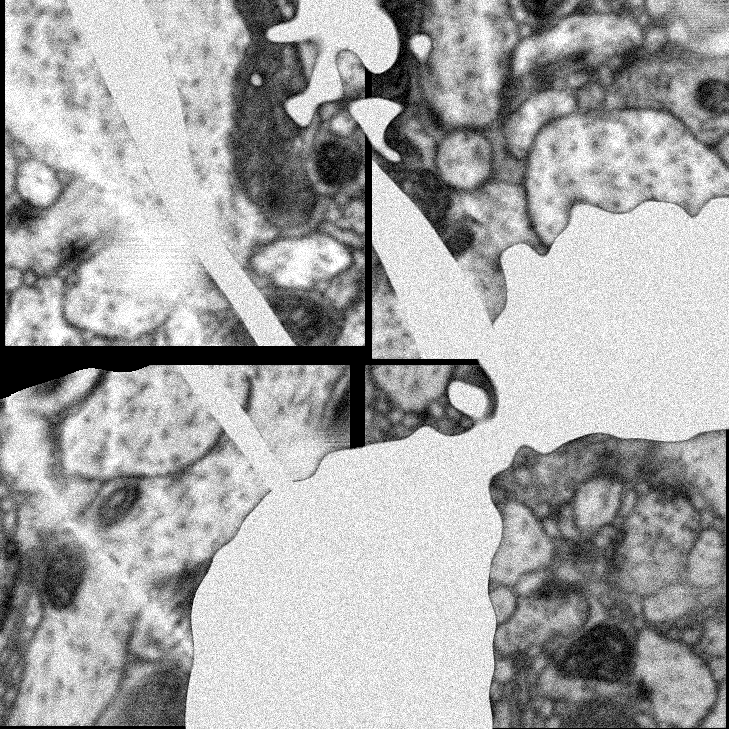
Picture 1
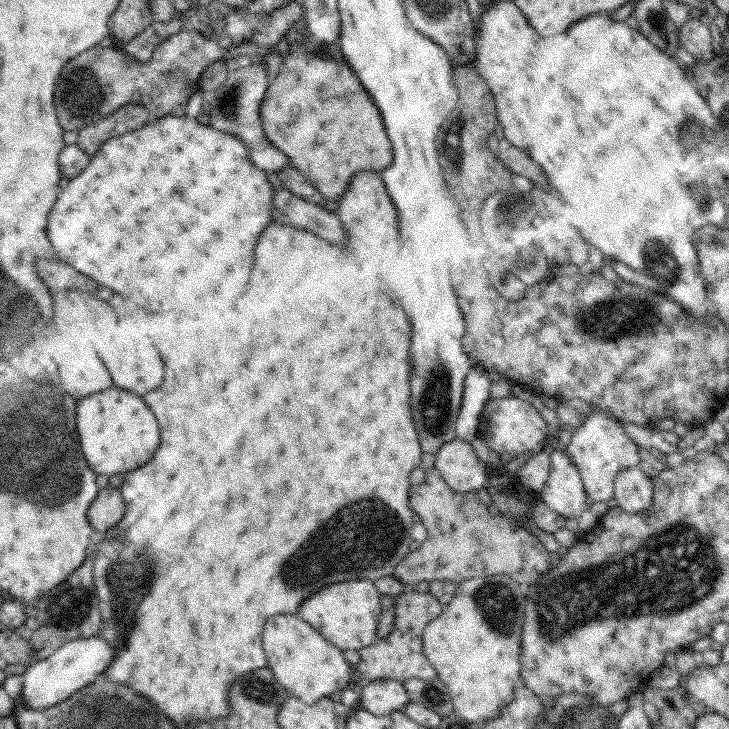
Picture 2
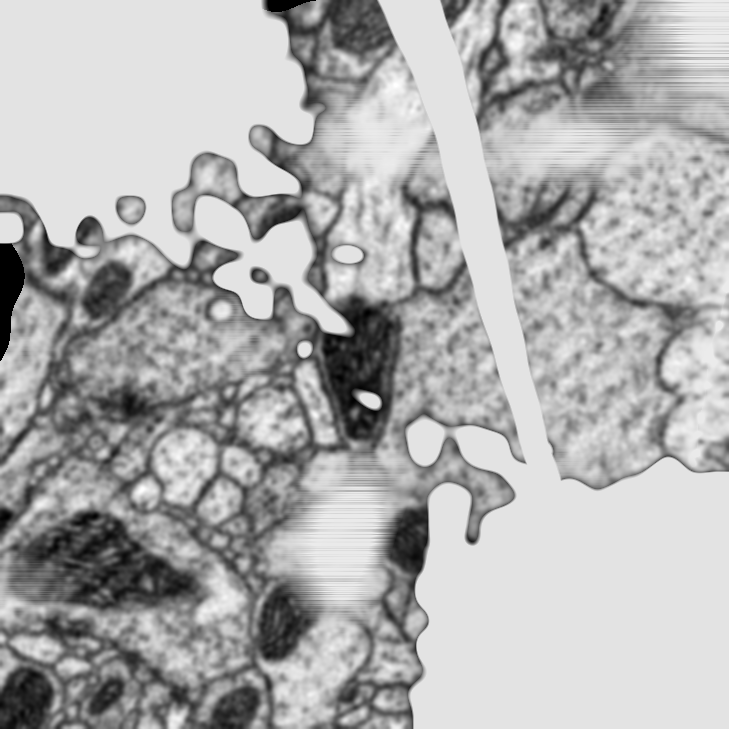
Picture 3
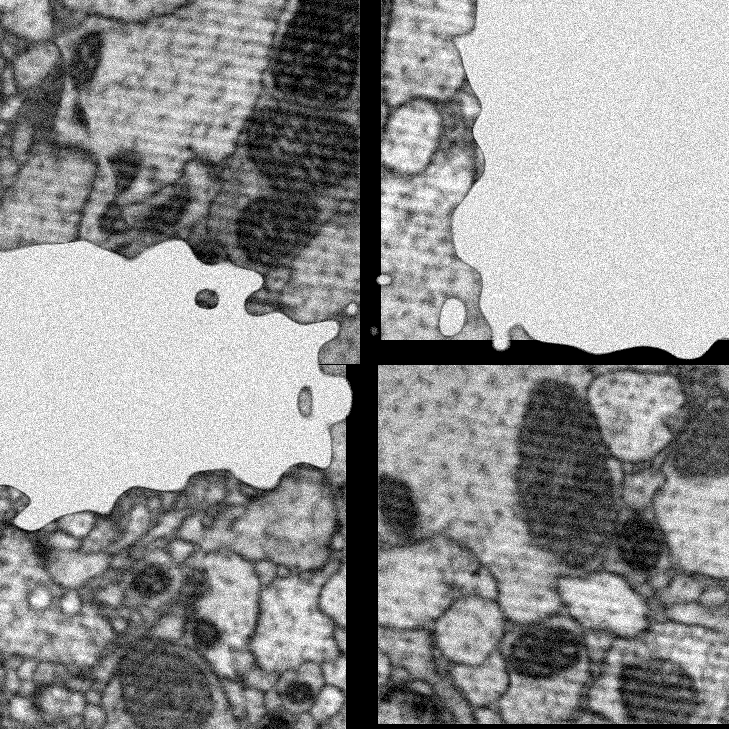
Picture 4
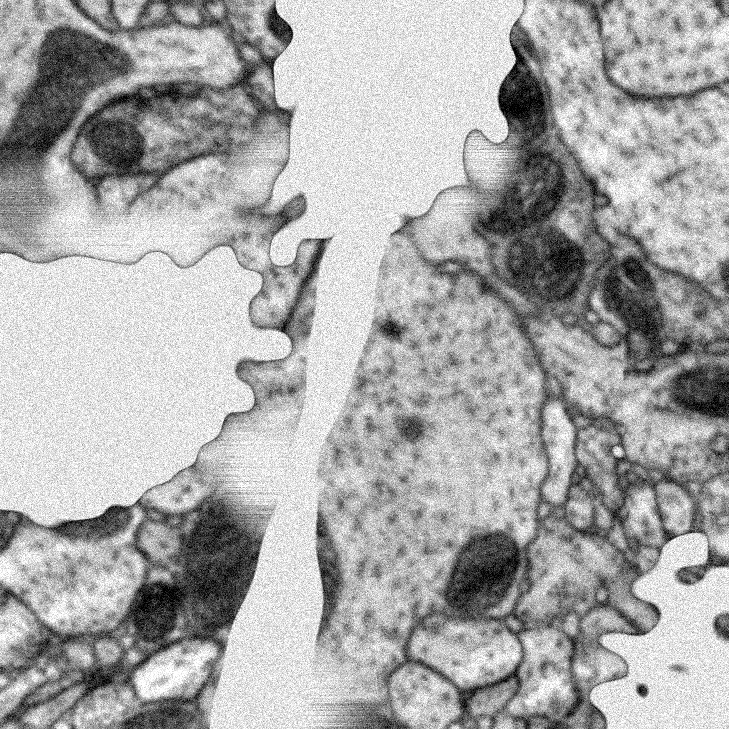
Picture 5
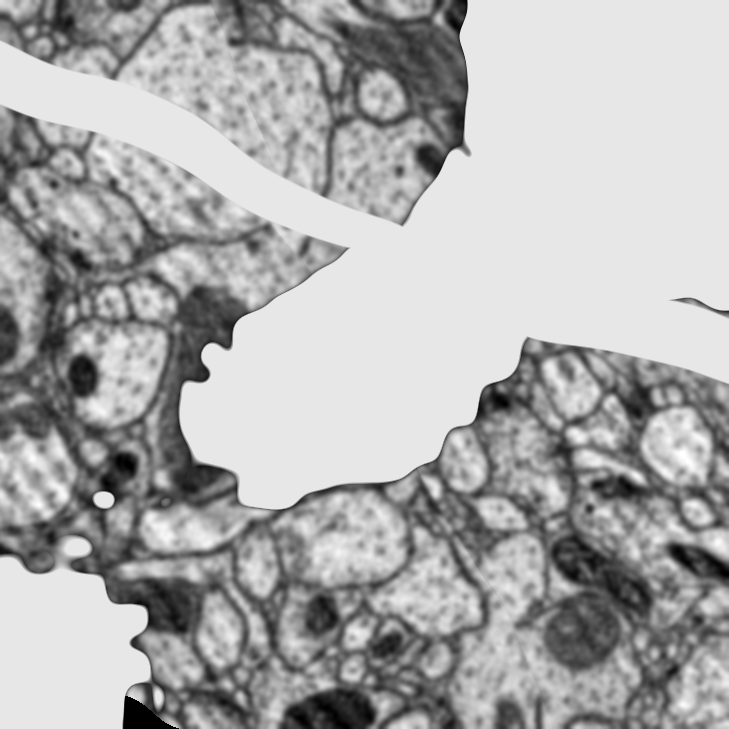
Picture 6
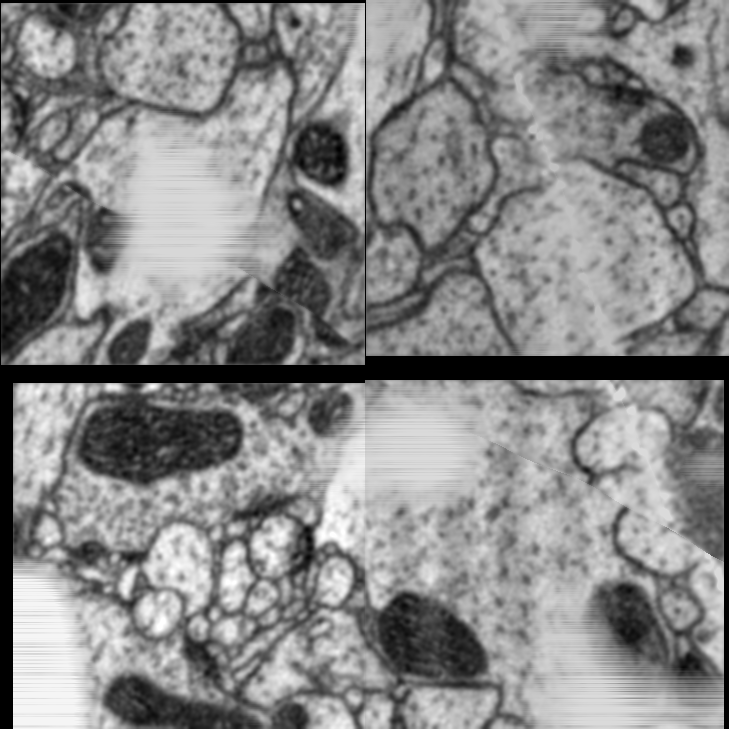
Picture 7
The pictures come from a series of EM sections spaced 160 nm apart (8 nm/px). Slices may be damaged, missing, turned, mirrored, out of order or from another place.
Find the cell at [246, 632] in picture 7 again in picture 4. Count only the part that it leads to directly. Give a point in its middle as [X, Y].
[68, 572]

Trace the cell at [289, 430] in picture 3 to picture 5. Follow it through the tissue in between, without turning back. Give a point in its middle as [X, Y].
[640, 509]

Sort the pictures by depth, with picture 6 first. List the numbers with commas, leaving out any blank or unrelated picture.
6, 1, 4, 5, 7, 2, 3

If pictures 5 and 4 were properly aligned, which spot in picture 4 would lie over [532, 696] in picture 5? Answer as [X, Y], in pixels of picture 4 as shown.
[318, 646]

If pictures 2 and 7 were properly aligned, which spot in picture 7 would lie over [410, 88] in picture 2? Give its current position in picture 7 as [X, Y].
[347, 173]

